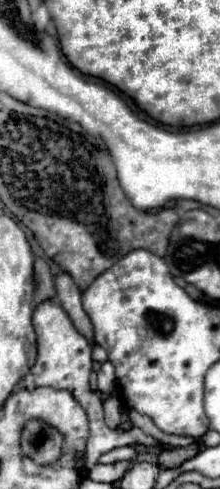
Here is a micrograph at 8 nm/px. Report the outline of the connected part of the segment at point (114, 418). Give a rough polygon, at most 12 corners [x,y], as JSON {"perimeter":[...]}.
{"perimeter":[[117,397],[103,401],[105,423],[113,429],[119,427],[119,407]]}

